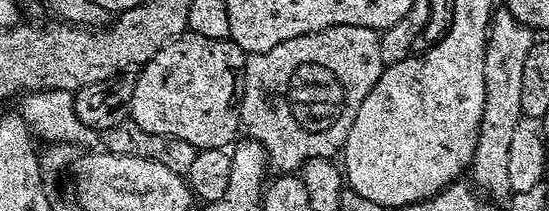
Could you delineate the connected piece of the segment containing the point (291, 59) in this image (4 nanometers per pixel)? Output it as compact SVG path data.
M333 26L317 30L314 34L305 34L296 36L292 40L284 40L276 44L268 52L251 54L247 57L246 67L242 73L240 83L240 126L243 131L250 133L248 136L250 142L258 142L264 148L268 159L268 166L274 172L298 172L301 171L302 165L309 162L312 158L329 158L333 159L341 151L348 140L348 132L352 132L352 120L356 120L356 112L360 112L360 104L364 104L364 96L372 92L376 80L380 80L383 72L382 57L380 56L380 34L379 31L363 26Z

